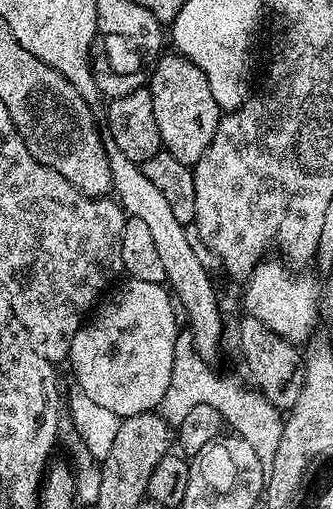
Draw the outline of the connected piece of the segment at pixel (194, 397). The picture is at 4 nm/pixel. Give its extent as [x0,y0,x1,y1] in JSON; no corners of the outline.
[158,334,282,477]

